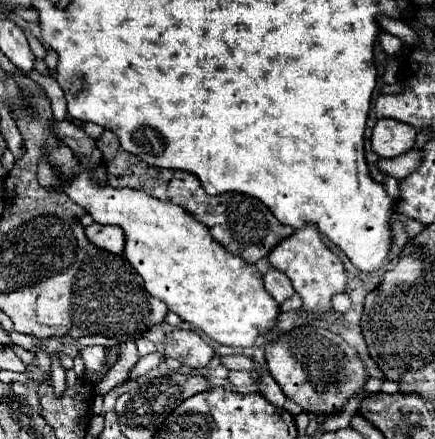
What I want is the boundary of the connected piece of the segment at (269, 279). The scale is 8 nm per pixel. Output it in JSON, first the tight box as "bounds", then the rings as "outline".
{"bounds":[263,268,295,304],"outline":[[[271,268],[271,270],[265,274],[263,280],[265,280],[265,288],[269,290],[269,294],[271,294],[279,304],[283,304],[287,298],[291,298],[291,296],[295,294],[291,280],[289,280],[283,272],[279,272],[279,270],[275,270],[275,268]]]}

